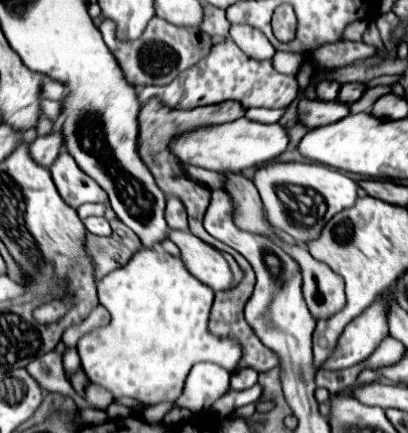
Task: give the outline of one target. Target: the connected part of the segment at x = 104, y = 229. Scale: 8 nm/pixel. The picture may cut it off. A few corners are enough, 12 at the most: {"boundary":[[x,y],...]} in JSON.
{"boundary":[[86,217],[84,225],[94,235],[112,233],[104,217]]}

